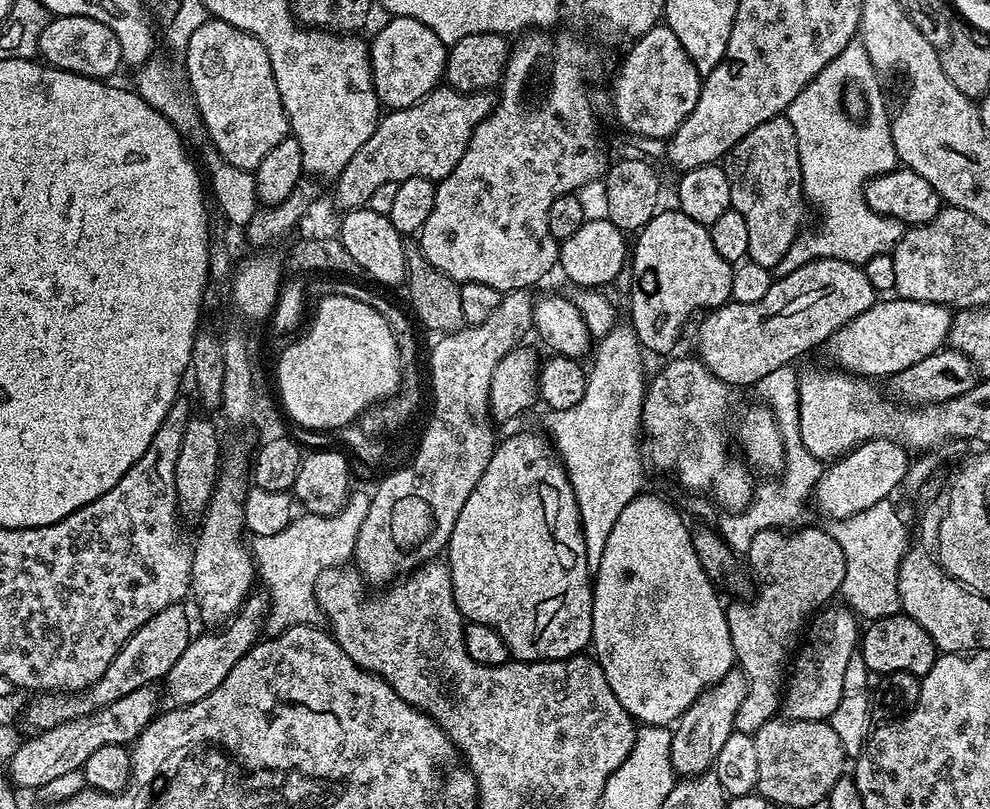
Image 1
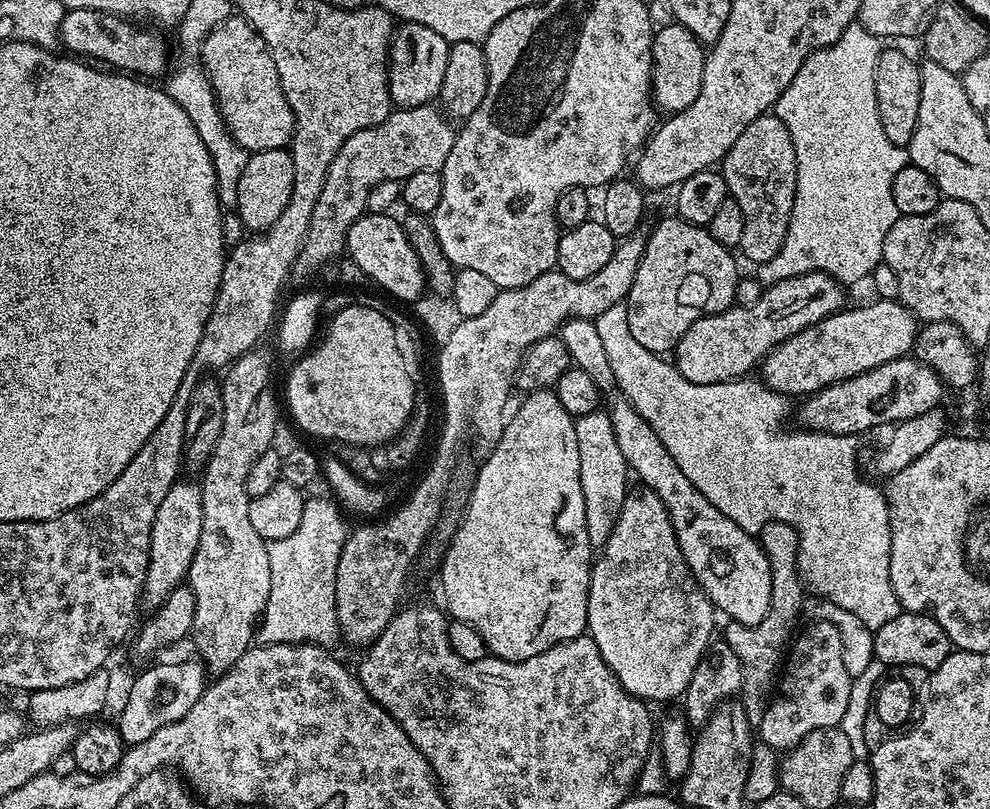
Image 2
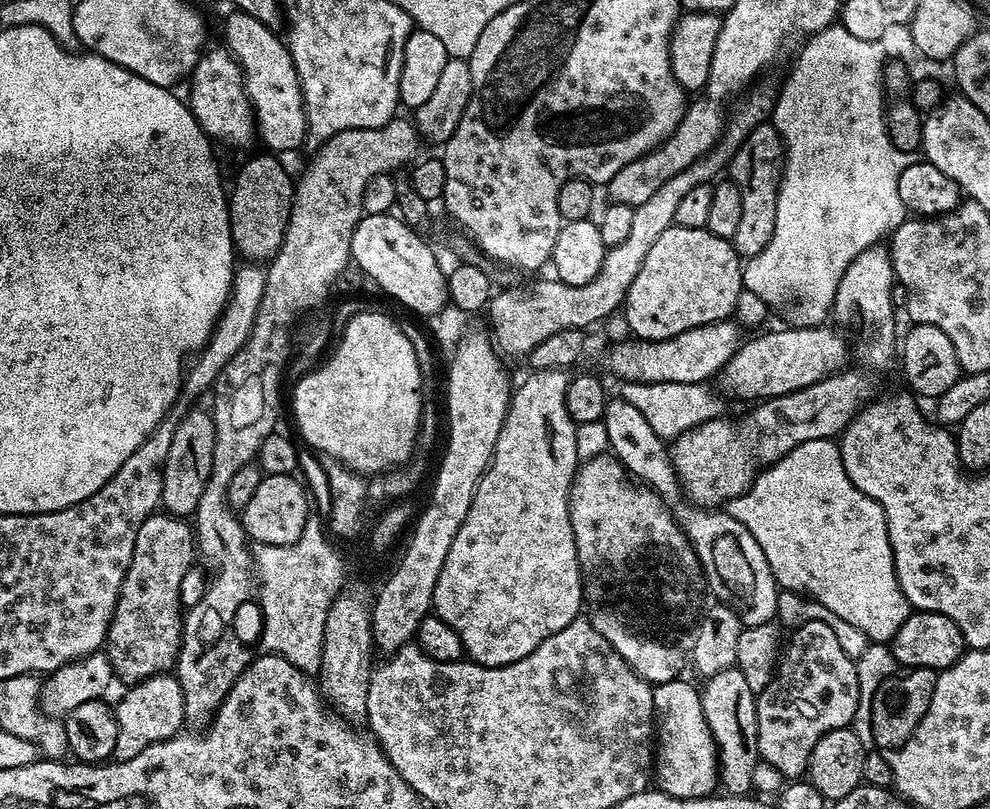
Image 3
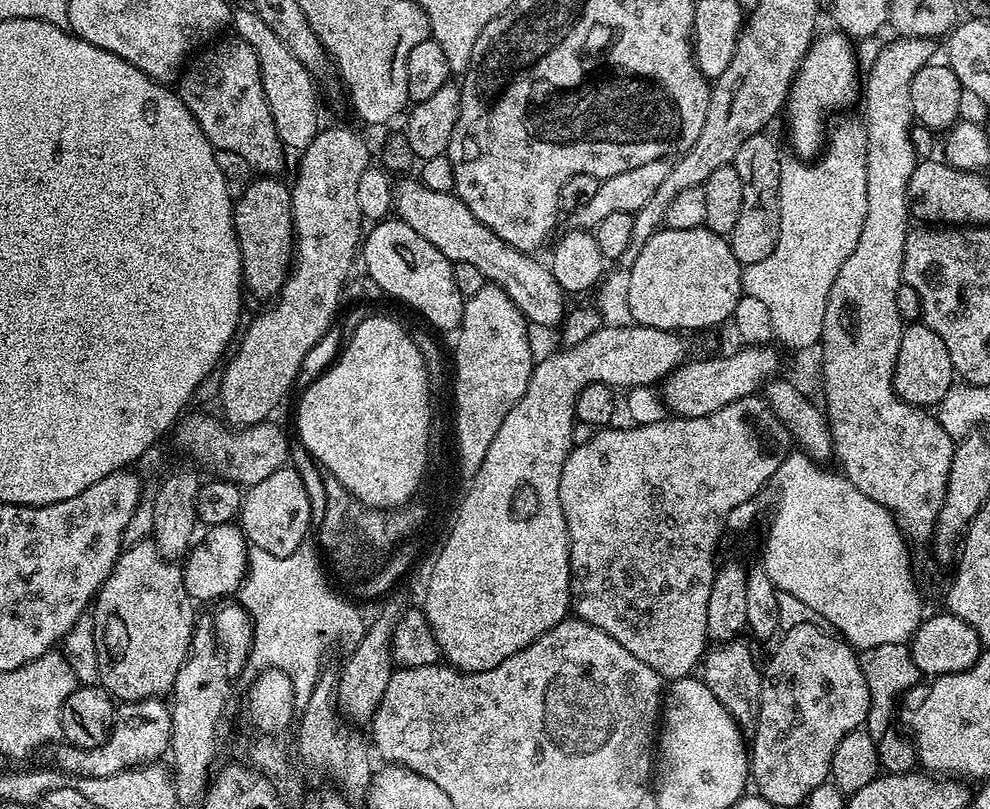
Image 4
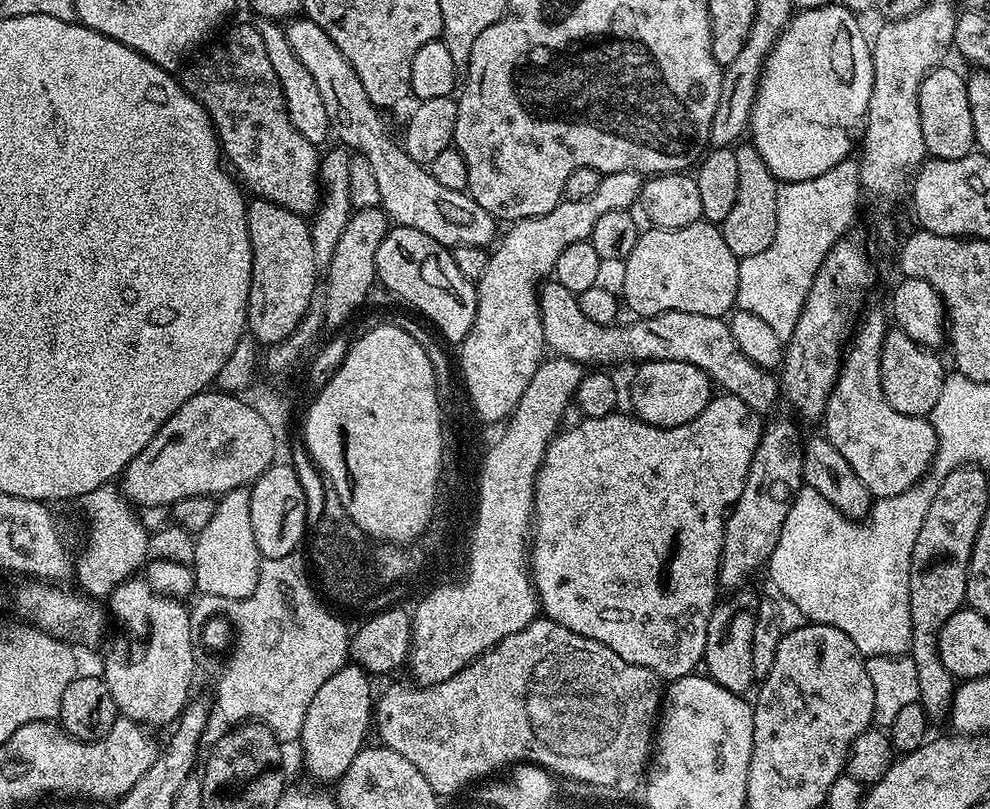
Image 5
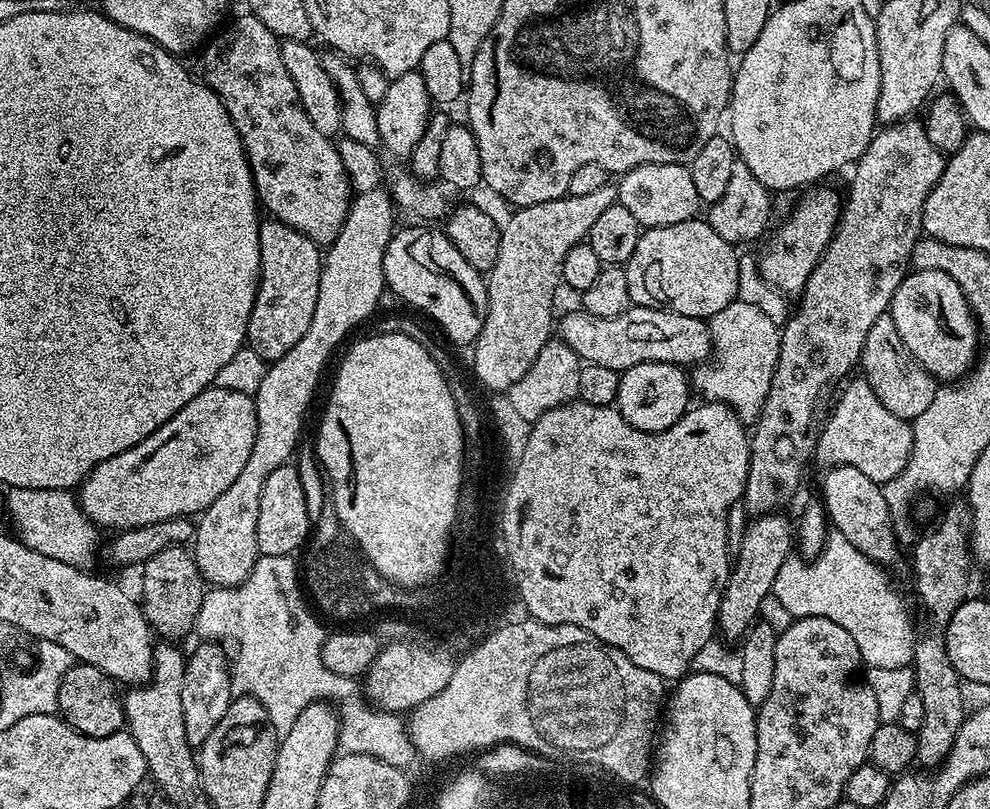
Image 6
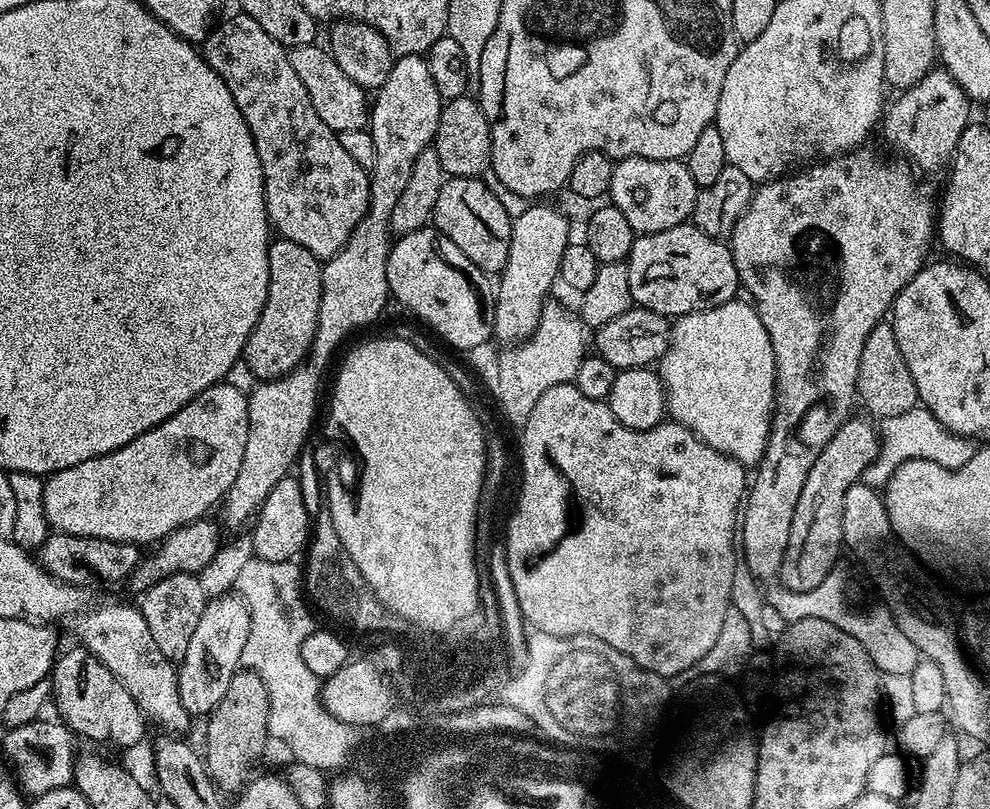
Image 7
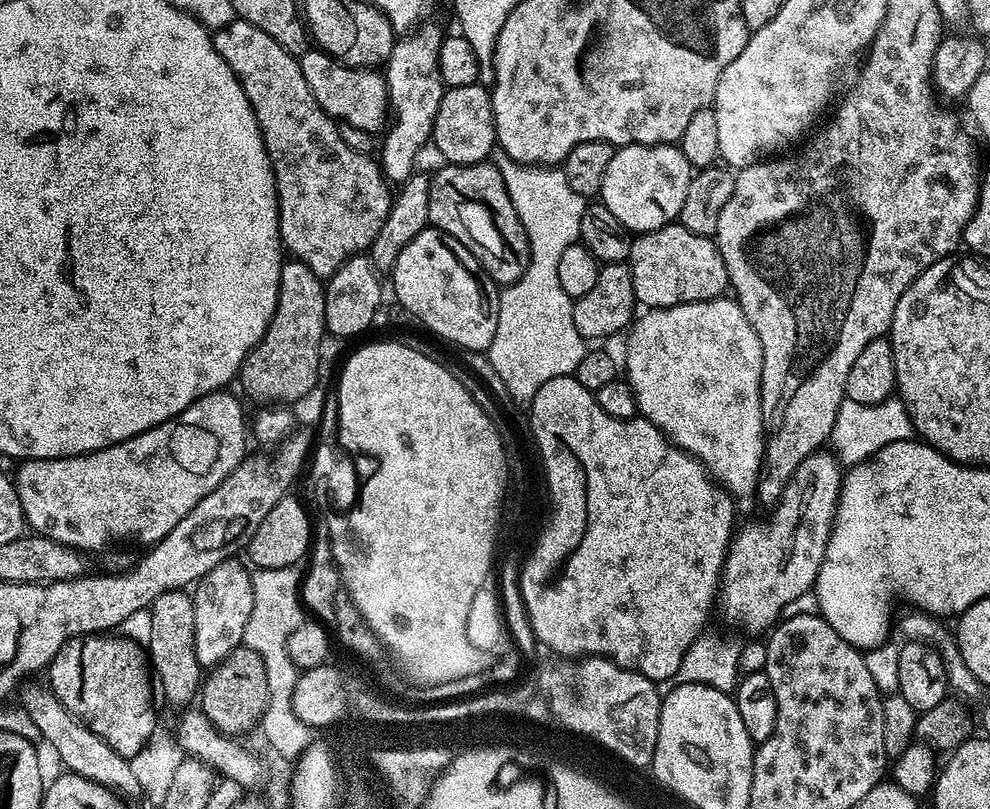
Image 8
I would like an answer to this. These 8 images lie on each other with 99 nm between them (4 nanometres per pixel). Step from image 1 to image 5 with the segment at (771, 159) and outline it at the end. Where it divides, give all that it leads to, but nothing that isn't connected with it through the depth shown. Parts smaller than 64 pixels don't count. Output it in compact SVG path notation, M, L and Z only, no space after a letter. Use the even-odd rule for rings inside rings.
M750 142L741 143L735 149L735 154L738 158L738 199L734 202L734 210L730 210L719 229L726 246L730 246L732 253L739 258L762 254L766 246L774 242L774 230L778 226L780 184L776 176L770 174L766 162L762 162L762 154L758 154L758 150Z

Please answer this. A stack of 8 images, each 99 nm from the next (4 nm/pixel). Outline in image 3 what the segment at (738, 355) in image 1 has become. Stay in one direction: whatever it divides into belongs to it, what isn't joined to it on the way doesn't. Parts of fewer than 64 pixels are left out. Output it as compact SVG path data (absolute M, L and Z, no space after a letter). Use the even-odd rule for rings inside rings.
M735 319L719 320L706 326L694 326L674 338L665 340L638 340L626 338L619 344L613 345L608 352L608 368L621 381L633 383L653 384L654 382L682 382L683 384L704 384L708 379L719 377L723 368L733 360L740 351L742 343L742 328Z

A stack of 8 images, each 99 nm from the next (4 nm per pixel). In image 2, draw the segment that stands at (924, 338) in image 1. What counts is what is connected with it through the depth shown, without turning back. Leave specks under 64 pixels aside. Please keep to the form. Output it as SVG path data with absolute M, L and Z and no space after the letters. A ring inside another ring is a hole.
M876 298L873 301L873 304L864 304L861 308L845 307L833 316L822 318L822 322L786 338L786 342L765 356L759 365L758 372L764 383L786 398L807 398L832 384L874 370L874 366L909 355L918 333L916 316L899 299Z

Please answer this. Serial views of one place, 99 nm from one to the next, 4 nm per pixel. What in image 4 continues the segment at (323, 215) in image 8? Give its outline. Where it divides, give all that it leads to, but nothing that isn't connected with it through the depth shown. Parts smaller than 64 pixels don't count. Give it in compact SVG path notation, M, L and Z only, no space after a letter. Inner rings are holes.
M229 36L229 40L220 38L209 43L185 67L178 81L179 98L198 122L202 134L206 134L213 149L221 153L233 152L253 168L253 173L280 174L286 149L280 141L262 90L258 54L254 54L254 46L241 36Z

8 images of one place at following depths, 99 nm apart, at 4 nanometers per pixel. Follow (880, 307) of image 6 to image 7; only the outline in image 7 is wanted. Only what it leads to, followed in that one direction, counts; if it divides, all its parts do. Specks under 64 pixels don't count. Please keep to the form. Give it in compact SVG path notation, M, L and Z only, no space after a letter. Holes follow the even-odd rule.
M936 66L917 84L903 89L897 96L900 97L887 105L882 116L885 142L896 151L893 153L911 162L921 173L936 172L943 164L945 167L956 152L962 130L970 123L970 101L962 86L958 86L947 68Z

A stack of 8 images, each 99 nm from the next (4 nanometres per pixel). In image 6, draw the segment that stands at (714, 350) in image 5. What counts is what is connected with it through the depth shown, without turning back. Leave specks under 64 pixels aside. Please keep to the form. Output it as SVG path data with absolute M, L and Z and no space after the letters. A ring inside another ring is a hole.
M633 306L614 318L598 318L577 310L558 320L558 336L584 364L610 366L621 373L642 362L666 362L681 366L699 366L713 355L712 334L704 320L666 312L663 308Z

